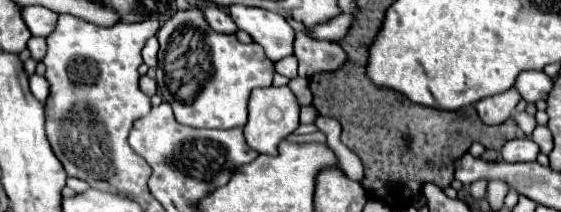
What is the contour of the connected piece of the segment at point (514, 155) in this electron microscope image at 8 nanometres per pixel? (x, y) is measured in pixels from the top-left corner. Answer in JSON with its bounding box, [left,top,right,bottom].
[499,137,539,163]

